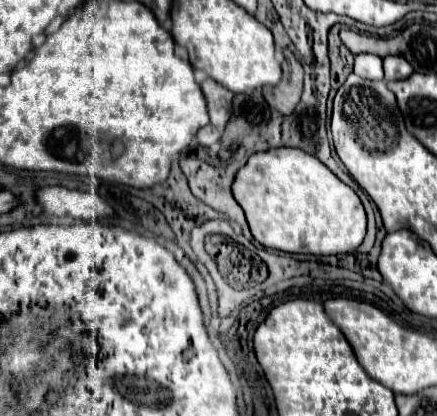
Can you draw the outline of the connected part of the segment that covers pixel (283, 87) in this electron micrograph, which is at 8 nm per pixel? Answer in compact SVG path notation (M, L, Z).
M283 51L283 55L285 55L285 59L281 63L283 77L281 77L279 85L275 85L271 89L265 87L263 97L271 107L275 107L283 115L289 115L289 113L293 113L293 109L299 103L301 93L303 93L303 67L291 51Z

